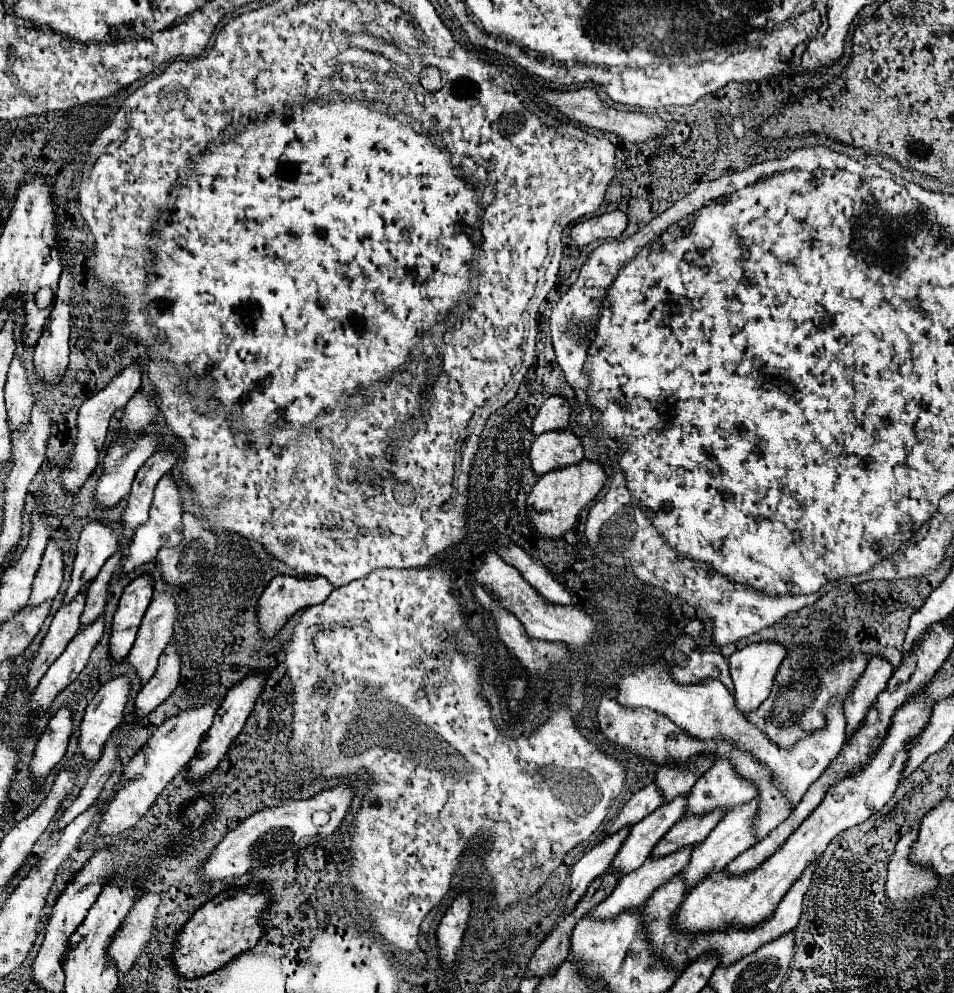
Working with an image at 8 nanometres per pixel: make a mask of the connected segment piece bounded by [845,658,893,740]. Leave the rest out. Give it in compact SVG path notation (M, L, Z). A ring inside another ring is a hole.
M881 658L869 660L863 676L859 678L853 692L845 700L847 740L851 738L851 734L855 734L855 730L859 730L859 726L863 724L863 718L867 716L867 710L871 710L871 706L875 704L875 698L887 688L887 682L891 676L893 676L893 668L889 662Z

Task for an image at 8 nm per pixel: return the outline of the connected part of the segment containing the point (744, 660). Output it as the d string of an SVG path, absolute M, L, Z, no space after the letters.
M761 642L761 644L749 644L729 656L729 668L731 678L735 684L735 708L741 714L751 714L759 708L759 704L771 694L771 688L775 684L777 670L785 658L785 648L781 644L773 642Z

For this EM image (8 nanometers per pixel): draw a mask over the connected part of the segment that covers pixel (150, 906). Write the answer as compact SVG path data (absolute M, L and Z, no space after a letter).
M145 892L143 898L137 900L135 910L131 910L121 930L115 934L109 954L115 960L121 974L131 970L131 966L139 960L139 954L143 954L143 946L151 940L159 902L161 894Z

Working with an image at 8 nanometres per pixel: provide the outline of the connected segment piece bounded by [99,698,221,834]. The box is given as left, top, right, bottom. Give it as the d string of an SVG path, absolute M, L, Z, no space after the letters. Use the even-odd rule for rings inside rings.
M211 698L203 706L195 706L195 710L183 710L177 716L165 720L153 732L149 742L133 756L133 760L123 770L121 788L119 788L117 796L111 800L111 806L107 808L107 812L103 814L103 820L99 824L99 834L119 834L137 824L137 820L151 808L151 804L161 794L161 790L197 754L199 742L203 742L203 736L211 728L215 710L219 708L219 700L221 698Z

